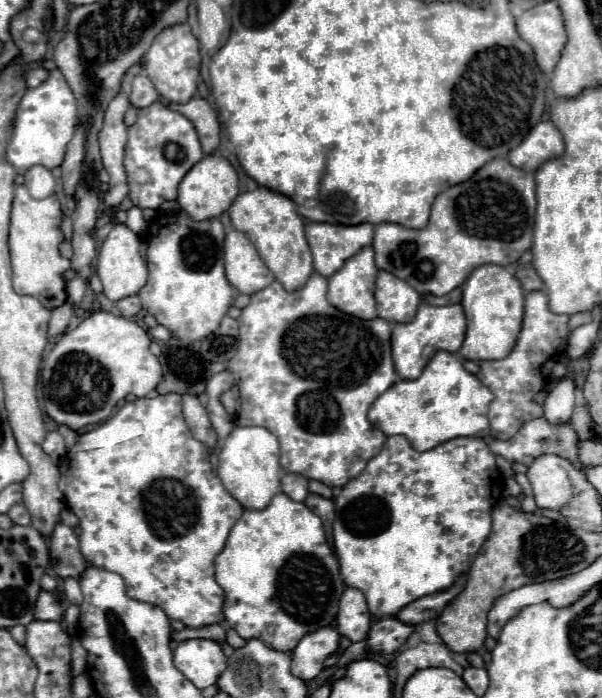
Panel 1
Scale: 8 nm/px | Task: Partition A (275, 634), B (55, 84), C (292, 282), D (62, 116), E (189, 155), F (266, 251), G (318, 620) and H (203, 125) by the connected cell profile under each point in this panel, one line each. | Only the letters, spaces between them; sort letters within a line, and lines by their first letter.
A G
B D
C F
E
H

